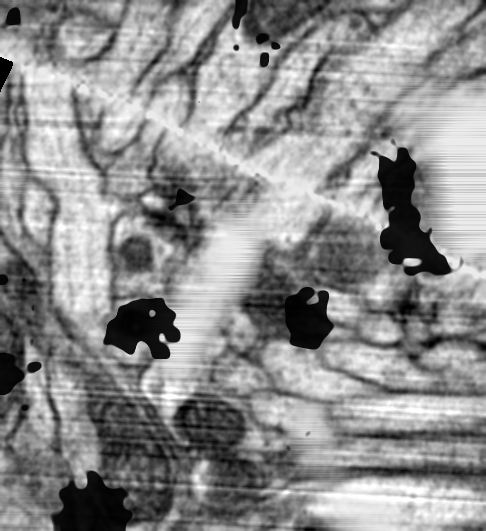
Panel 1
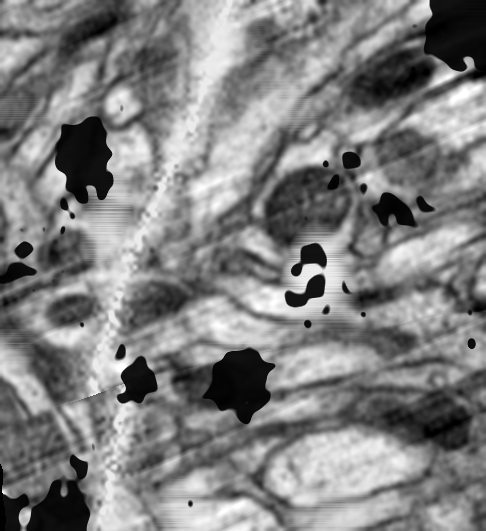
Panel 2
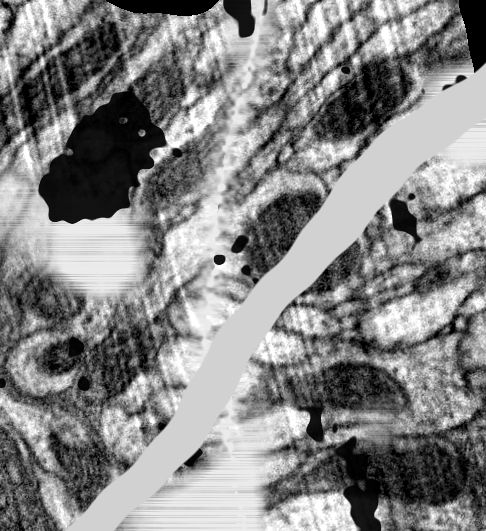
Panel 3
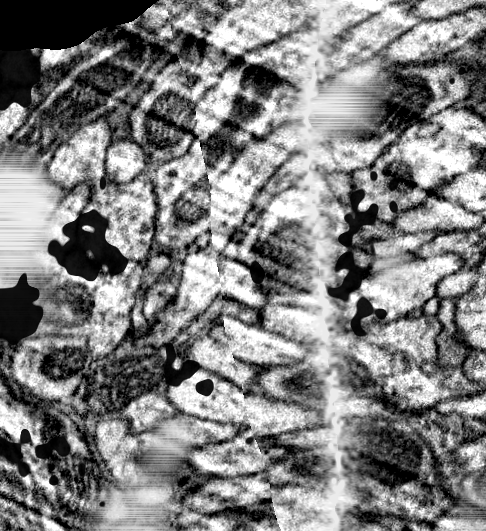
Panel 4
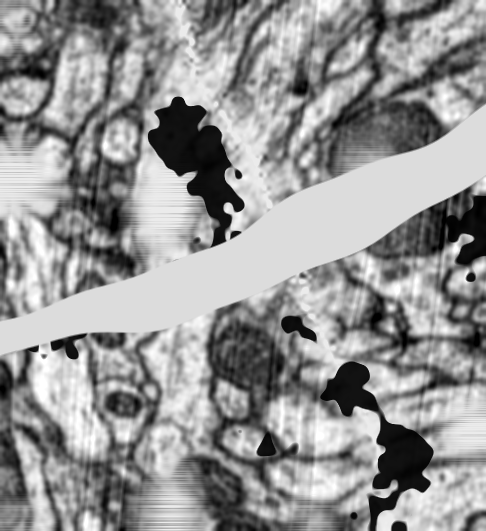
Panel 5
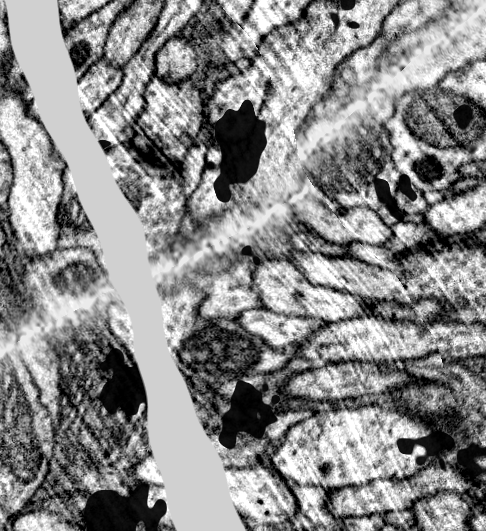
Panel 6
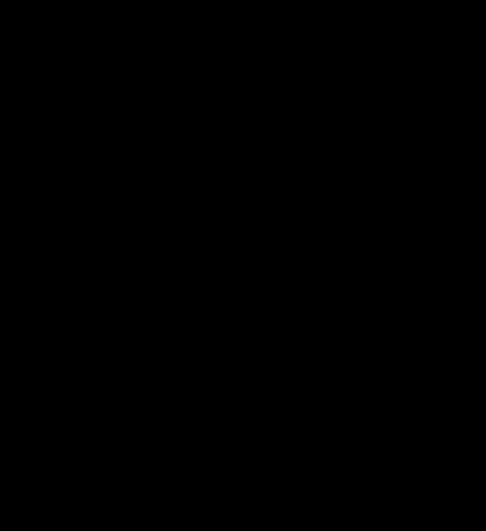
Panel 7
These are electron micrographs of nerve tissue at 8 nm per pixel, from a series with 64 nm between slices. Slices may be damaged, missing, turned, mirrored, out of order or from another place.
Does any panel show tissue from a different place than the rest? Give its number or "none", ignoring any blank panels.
none

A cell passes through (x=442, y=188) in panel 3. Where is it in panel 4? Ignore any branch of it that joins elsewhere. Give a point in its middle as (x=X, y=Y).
(x=430, y=153)

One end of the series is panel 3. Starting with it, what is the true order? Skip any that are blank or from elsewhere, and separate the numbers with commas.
3, 4, 2, 6, 1, 5

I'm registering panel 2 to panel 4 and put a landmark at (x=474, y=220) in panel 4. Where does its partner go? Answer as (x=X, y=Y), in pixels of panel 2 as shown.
(x=484, y=190)

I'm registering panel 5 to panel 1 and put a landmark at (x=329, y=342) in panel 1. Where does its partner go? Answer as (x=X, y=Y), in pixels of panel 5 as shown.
(x=314, y=388)

